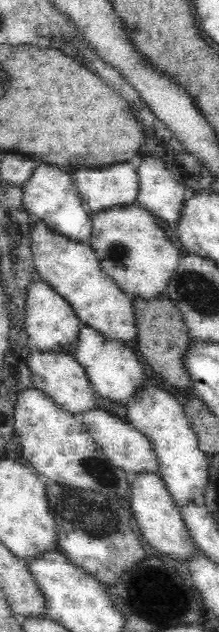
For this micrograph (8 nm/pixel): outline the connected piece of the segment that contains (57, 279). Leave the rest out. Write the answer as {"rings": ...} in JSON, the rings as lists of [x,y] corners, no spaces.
{"rings":[[[42,220],[31,223],[29,242],[35,273],[49,283],[72,306],[79,320],[92,326],[107,339],[131,343],[136,339],[135,317],[131,300],[121,287],[101,268],[100,262],[87,243],[55,234]]]}

